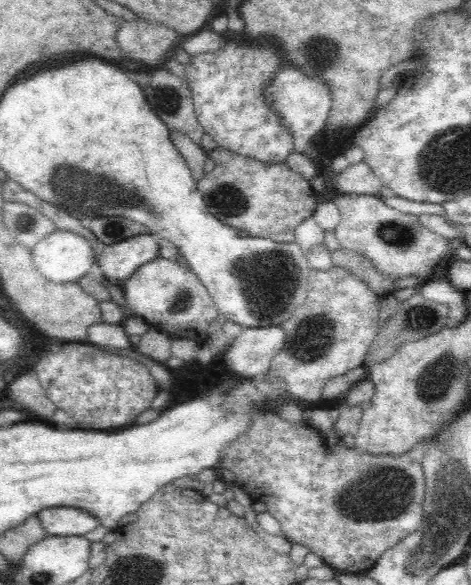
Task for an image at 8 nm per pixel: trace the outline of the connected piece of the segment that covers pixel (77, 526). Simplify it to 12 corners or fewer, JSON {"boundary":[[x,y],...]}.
{"boundary":[[48,507],[36,515],[48,537],[84,536],[100,525],[88,511]]}

